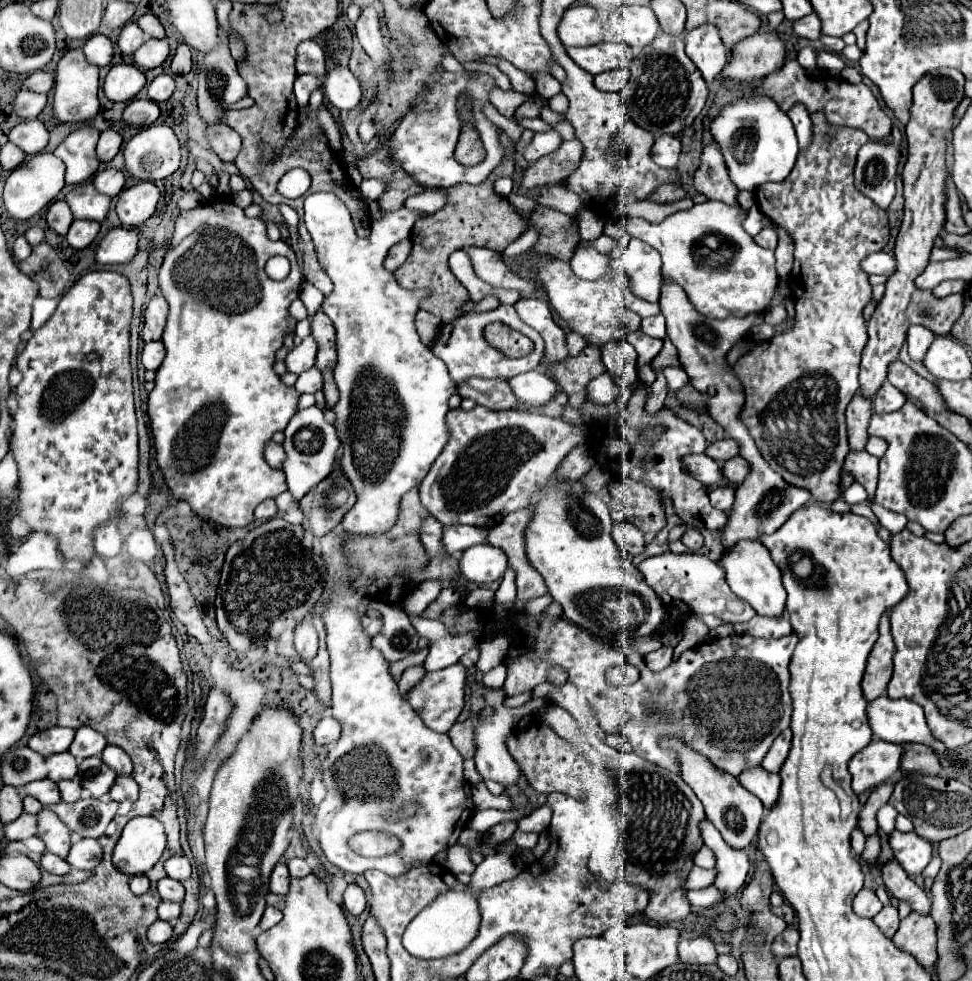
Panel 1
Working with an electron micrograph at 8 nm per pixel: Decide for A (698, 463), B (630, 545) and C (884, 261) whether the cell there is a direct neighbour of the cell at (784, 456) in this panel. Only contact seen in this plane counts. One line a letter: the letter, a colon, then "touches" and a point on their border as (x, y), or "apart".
A: apart
B: apart
C: touches (866, 257)

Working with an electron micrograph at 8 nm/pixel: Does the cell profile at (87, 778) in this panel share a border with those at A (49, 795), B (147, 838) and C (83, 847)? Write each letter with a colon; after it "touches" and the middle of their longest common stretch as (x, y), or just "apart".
A: apart
B: apart
C: apart

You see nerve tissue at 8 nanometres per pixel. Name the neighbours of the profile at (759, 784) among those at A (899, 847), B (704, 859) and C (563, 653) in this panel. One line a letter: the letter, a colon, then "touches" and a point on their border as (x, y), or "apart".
A: apart
B: apart
C: touches (747, 768)

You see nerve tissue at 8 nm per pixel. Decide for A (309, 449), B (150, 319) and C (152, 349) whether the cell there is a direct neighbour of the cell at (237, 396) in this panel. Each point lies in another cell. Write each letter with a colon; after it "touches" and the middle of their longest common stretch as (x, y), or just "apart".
A: touches (285, 479)
B: touches (166, 316)
C: touches (165, 354)

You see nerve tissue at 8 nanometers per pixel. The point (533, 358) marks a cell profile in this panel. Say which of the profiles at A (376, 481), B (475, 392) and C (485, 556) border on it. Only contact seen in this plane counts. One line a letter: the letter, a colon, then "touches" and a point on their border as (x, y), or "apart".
A: touches (444, 365)
B: touches (483, 377)
C: apart

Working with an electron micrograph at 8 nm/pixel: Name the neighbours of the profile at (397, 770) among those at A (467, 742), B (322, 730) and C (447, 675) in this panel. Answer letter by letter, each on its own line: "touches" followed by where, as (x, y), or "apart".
A: touches (455, 747)
B: touches (341, 728)
C: touches (420, 717)

